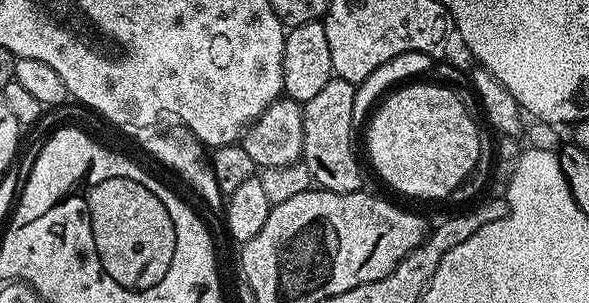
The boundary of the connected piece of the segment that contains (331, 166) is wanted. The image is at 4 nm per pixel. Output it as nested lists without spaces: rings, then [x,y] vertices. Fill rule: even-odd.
[[[333,76],[323,89],[308,99],[302,105],[304,115],[304,147],[302,148],[302,161],[307,167],[313,184],[327,189],[333,193],[356,193],[363,188],[362,169],[358,166],[358,157],[354,154],[354,130],[356,124],[352,119],[353,97],[356,86],[344,79]]]

